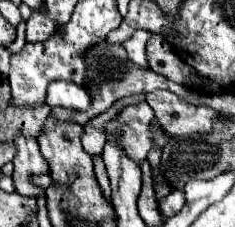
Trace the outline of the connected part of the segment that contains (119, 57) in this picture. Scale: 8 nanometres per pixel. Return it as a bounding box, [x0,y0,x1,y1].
[51,42,201,126]

